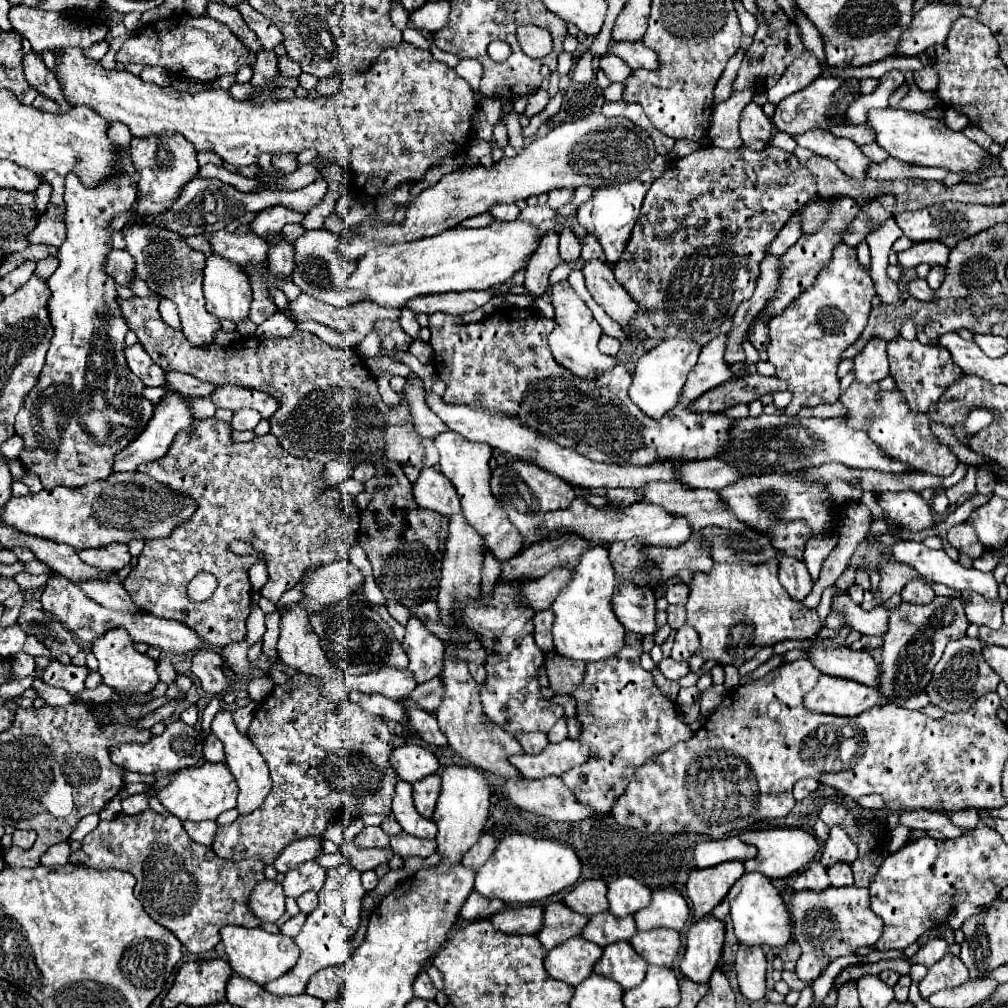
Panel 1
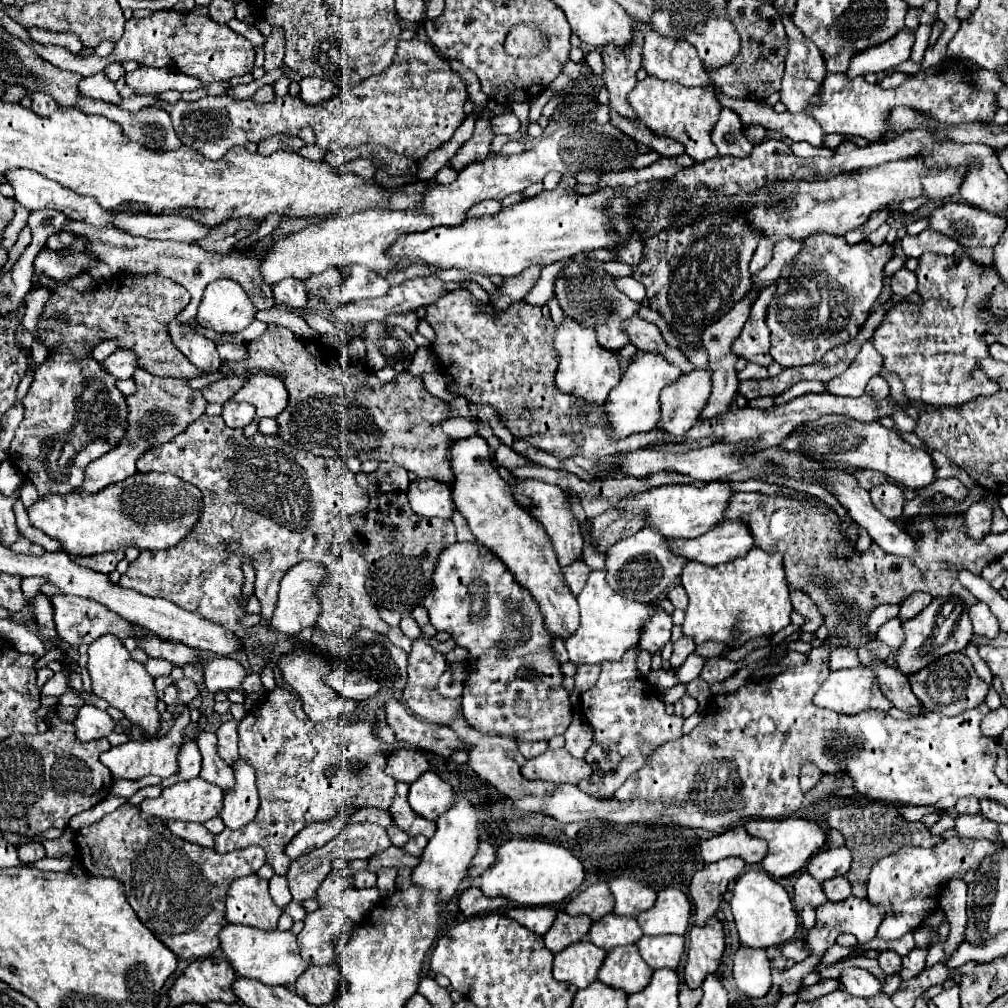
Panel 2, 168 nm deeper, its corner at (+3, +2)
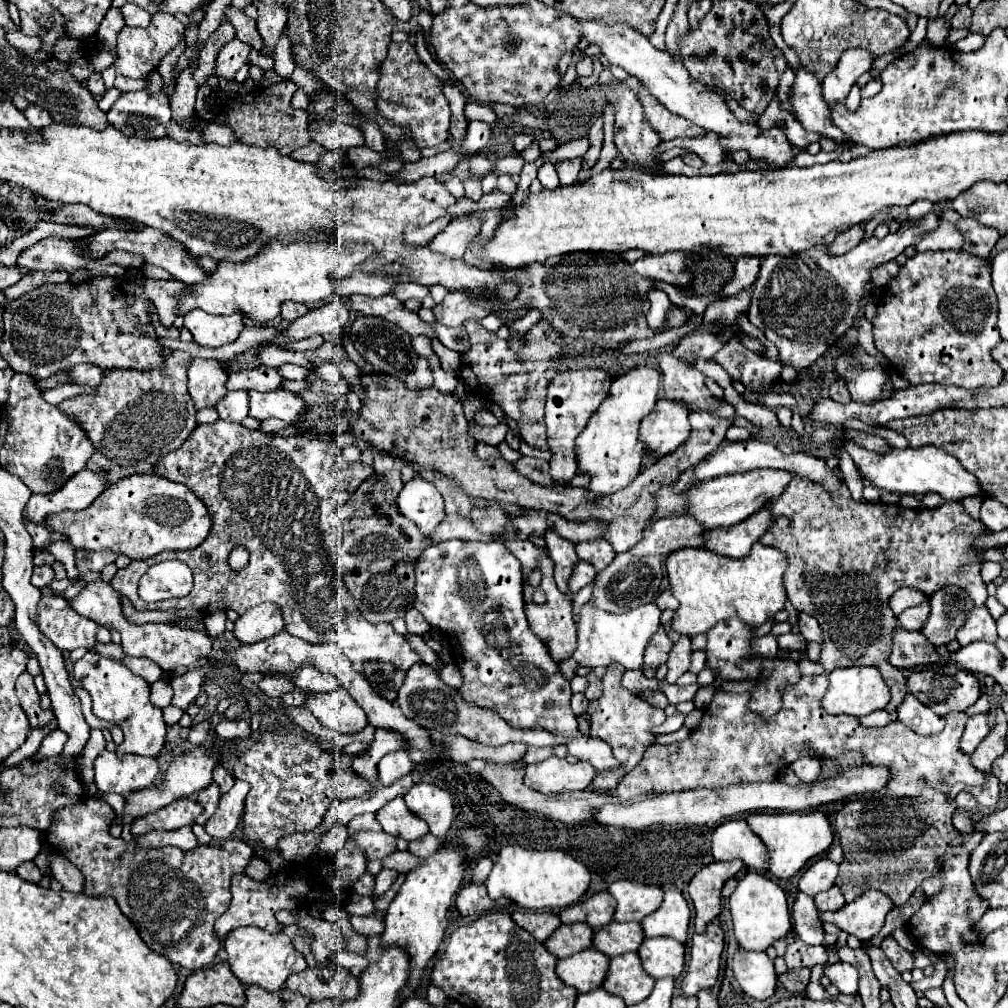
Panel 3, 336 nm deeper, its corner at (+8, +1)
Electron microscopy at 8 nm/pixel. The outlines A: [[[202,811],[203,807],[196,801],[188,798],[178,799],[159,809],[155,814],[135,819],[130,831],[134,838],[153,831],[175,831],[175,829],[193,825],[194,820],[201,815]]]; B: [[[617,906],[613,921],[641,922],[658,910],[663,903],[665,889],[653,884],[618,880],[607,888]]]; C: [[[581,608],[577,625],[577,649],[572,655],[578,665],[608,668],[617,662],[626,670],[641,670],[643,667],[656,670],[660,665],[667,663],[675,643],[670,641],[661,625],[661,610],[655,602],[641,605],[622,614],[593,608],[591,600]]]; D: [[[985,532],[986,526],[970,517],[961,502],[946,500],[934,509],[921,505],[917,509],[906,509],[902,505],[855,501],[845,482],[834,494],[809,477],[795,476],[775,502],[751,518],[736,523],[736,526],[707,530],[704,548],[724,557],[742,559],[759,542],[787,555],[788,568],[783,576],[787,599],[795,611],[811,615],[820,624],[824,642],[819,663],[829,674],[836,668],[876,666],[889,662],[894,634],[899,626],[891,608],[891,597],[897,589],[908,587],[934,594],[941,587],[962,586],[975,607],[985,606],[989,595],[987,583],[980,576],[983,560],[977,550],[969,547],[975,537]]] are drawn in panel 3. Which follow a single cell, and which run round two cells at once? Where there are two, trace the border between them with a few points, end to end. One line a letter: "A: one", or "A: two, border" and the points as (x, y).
A: one
B: one
C: two, border (661, 625), (645, 646), (642, 657), (643, 666)
D: two, border (766, 507), (772, 512), (774, 521), (759, 541)

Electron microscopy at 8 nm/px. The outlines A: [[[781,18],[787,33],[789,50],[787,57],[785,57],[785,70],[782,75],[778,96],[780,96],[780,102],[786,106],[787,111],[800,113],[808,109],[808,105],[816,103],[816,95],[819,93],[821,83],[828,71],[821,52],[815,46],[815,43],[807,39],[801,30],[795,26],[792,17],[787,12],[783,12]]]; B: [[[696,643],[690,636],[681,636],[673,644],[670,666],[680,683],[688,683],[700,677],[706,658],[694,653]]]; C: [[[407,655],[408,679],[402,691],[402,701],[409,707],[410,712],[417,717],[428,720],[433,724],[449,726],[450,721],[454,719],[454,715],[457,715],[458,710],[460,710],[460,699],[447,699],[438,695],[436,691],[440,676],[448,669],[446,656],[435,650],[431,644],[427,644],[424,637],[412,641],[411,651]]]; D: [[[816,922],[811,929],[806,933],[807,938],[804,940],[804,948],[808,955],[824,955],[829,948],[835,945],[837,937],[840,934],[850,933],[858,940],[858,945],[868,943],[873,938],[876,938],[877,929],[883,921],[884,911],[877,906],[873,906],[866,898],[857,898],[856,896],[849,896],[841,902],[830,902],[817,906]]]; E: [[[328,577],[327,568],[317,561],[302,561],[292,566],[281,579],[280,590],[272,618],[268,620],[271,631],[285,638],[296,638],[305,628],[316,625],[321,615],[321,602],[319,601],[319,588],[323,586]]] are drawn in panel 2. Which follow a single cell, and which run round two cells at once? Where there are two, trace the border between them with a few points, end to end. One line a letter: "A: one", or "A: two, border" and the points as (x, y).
A: one
B: two, border (694, 653), (691, 653), (676, 667), (671, 667)
C: one
D: one
E: one

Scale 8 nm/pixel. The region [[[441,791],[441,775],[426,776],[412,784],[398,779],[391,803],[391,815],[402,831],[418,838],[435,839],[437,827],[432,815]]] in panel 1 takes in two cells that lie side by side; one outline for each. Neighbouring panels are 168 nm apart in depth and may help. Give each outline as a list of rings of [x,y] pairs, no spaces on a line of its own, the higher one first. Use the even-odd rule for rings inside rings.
[[[437,773],[426,776],[423,780],[412,784],[413,802],[418,813],[424,818],[432,819],[441,791],[441,775]]]
[[[398,779],[391,803],[391,815],[406,834],[435,839],[437,827],[434,820],[424,818],[414,807],[412,783]]]

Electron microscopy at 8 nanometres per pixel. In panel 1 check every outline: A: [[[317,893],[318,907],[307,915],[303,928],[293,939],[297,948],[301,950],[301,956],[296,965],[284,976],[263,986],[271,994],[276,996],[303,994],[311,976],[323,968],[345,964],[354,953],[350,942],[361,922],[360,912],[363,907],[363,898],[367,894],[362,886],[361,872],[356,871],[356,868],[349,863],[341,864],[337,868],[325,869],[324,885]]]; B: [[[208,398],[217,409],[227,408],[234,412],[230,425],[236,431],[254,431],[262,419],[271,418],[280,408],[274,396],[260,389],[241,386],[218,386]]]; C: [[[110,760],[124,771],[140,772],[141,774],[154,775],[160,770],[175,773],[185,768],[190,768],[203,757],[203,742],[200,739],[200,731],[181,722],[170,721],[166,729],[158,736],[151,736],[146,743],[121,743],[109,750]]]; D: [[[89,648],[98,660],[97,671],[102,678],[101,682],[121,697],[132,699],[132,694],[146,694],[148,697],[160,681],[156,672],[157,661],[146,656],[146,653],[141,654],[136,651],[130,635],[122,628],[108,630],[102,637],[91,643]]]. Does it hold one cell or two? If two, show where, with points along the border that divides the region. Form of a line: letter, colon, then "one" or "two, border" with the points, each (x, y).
A: one
B: two, border (234, 412), (241, 408), (249, 407), (255, 409), (263, 418)
C: one
D: one

